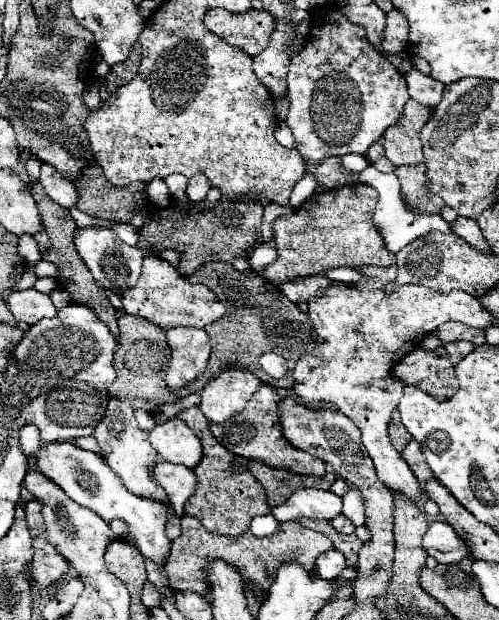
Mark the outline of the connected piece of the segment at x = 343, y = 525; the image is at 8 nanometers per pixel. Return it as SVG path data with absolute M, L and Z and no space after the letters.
M338 515L334 521L330 521L332 523L332 527L334 527L334 531L338 531L338 533L350 535L355 531L355 525L349 520L346 519L343 515Z

